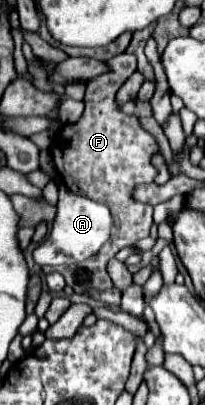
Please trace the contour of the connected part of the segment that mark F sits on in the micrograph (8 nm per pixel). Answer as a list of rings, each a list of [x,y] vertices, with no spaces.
[[[122,53],[112,57],[108,65],[112,69],[110,73],[90,79],[86,87],[86,97],[84,97],[86,109],[82,117],[72,125],[64,125],[64,129],[60,131],[60,137],[56,135],[50,147],[50,153],[56,161],[58,175],[62,177],[66,187],[76,195],[84,195],[84,197],[108,203],[112,211],[112,221],[114,221],[112,237],[98,251],[98,255],[94,255],[92,259],[86,259],[84,263],[50,267],[52,271],[58,271],[64,275],[66,283],[74,289],[74,293],[86,293],[92,289],[98,289],[98,291],[114,289],[114,283],[110,281],[110,275],[106,271],[106,263],[116,257],[122,245],[132,245],[142,237],[150,235],[150,227],[152,227],[152,205],[144,205],[136,201],[134,187],[142,183],[152,183],[156,179],[158,171],[156,167],[152,167],[150,157],[158,149],[158,145],[154,137],[140,127],[138,119],[124,115],[114,101],[120,85],[136,71],[136,57],[130,53]]]

